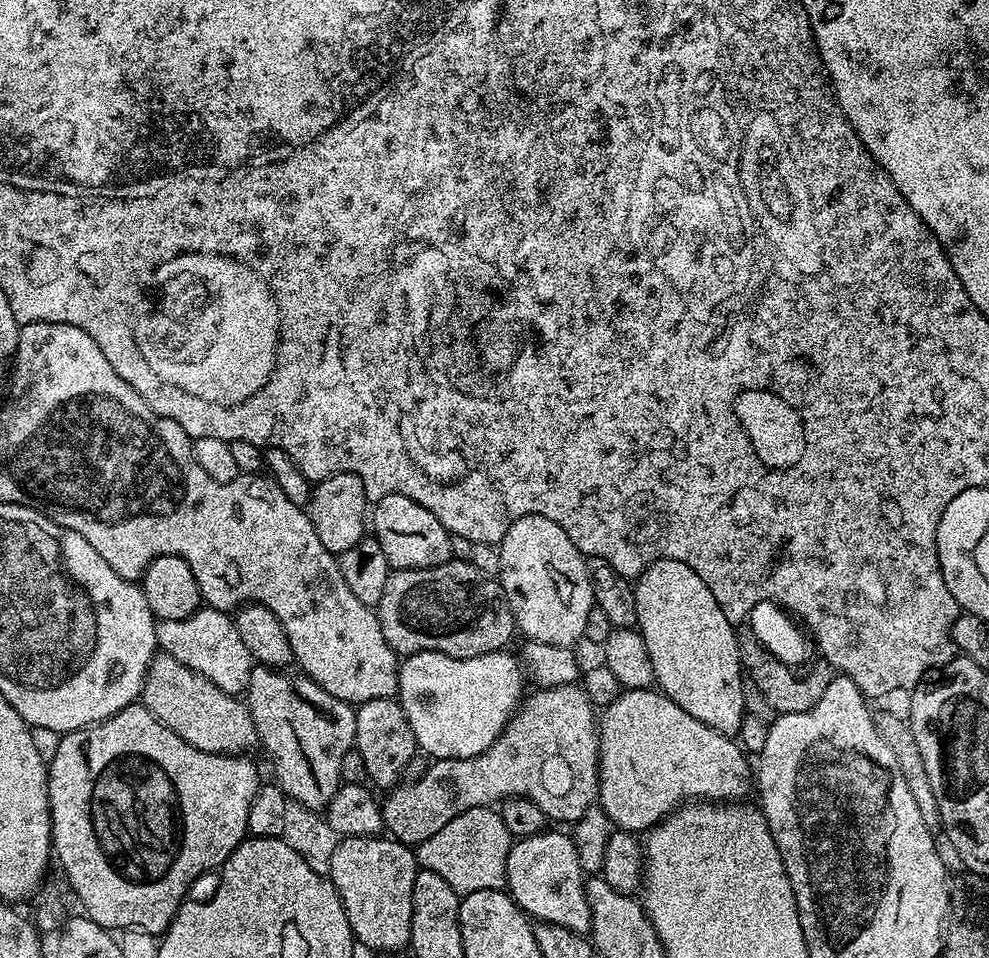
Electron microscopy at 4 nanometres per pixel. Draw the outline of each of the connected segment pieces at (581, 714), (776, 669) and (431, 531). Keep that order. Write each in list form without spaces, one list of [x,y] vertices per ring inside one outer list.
[[[579,683],[559,684],[553,688],[533,691],[533,696],[517,708],[498,738],[482,754],[465,760],[432,760],[417,781],[401,783],[383,797],[384,827],[391,839],[401,844],[417,846],[434,837],[438,830],[464,811],[499,805],[514,797],[525,796],[549,821],[561,820],[567,826],[575,825],[586,810],[597,803],[600,795],[600,733],[598,712],[587,692]]]
[[[749,626],[736,628],[736,641],[738,642],[741,669],[746,673],[747,679],[752,680],[754,686],[758,686],[758,690],[762,690],[762,698],[766,698],[766,702],[770,702],[770,706],[774,706],[777,714],[782,712],[798,714],[810,710],[810,706],[814,706],[814,702],[818,702],[818,698],[822,698],[822,694],[826,694],[826,686],[830,686],[834,670],[824,659],[817,659],[817,664],[813,666],[809,676],[799,676],[800,672],[795,667],[779,661],[758,640],[754,630]]]
[[[386,494],[380,500],[375,501],[370,512],[370,528],[374,531],[374,538],[382,546],[382,554],[386,554],[389,565],[393,569],[402,568],[433,568],[436,564],[447,564],[453,559],[450,550],[452,536],[426,510],[426,506],[418,506],[410,498],[402,494]]]

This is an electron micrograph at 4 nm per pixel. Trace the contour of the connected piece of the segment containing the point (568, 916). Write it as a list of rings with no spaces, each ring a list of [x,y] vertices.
[[[520,842],[509,850],[506,862],[506,891],[516,905],[533,921],[554,926],[566,926],[566,930],[581,934],[591,933],[590,902],[586,902],[585,873],[580,871],[576,850],[571,846],[531,848],[531,843]]]

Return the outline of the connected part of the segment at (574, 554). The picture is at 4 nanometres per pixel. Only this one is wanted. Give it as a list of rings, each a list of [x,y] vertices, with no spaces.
[[[523,516],[515,520],[506,530],[506,534],[500,539],[498,551],[500,554],[498,583],[516,620],[517,629],[521,633],[525,632],[529,641],[546,642],[559,648],[572,648],[576,643],[581,643],[584,640],[586,618],[590,618],[594,601],[588,561],[584,553],[578,550],[578,546],[570,542],[570,534],[566,534],[566,530],[558,526],[558,522],[550,522],[550,518]]]

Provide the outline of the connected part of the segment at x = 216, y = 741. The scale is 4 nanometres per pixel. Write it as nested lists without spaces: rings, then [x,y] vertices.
[[[157,651],[153,656],[138,700],[154,718],[162,722],[162,726],[174,730],[178,738],[203,752],[221,752],[223,756],[230,756],[244,754],[249,751],[247,748],[257,747],[256,727],[247,703],[233,693],[218,690],[214,682],[182,666],[174,654]]]

